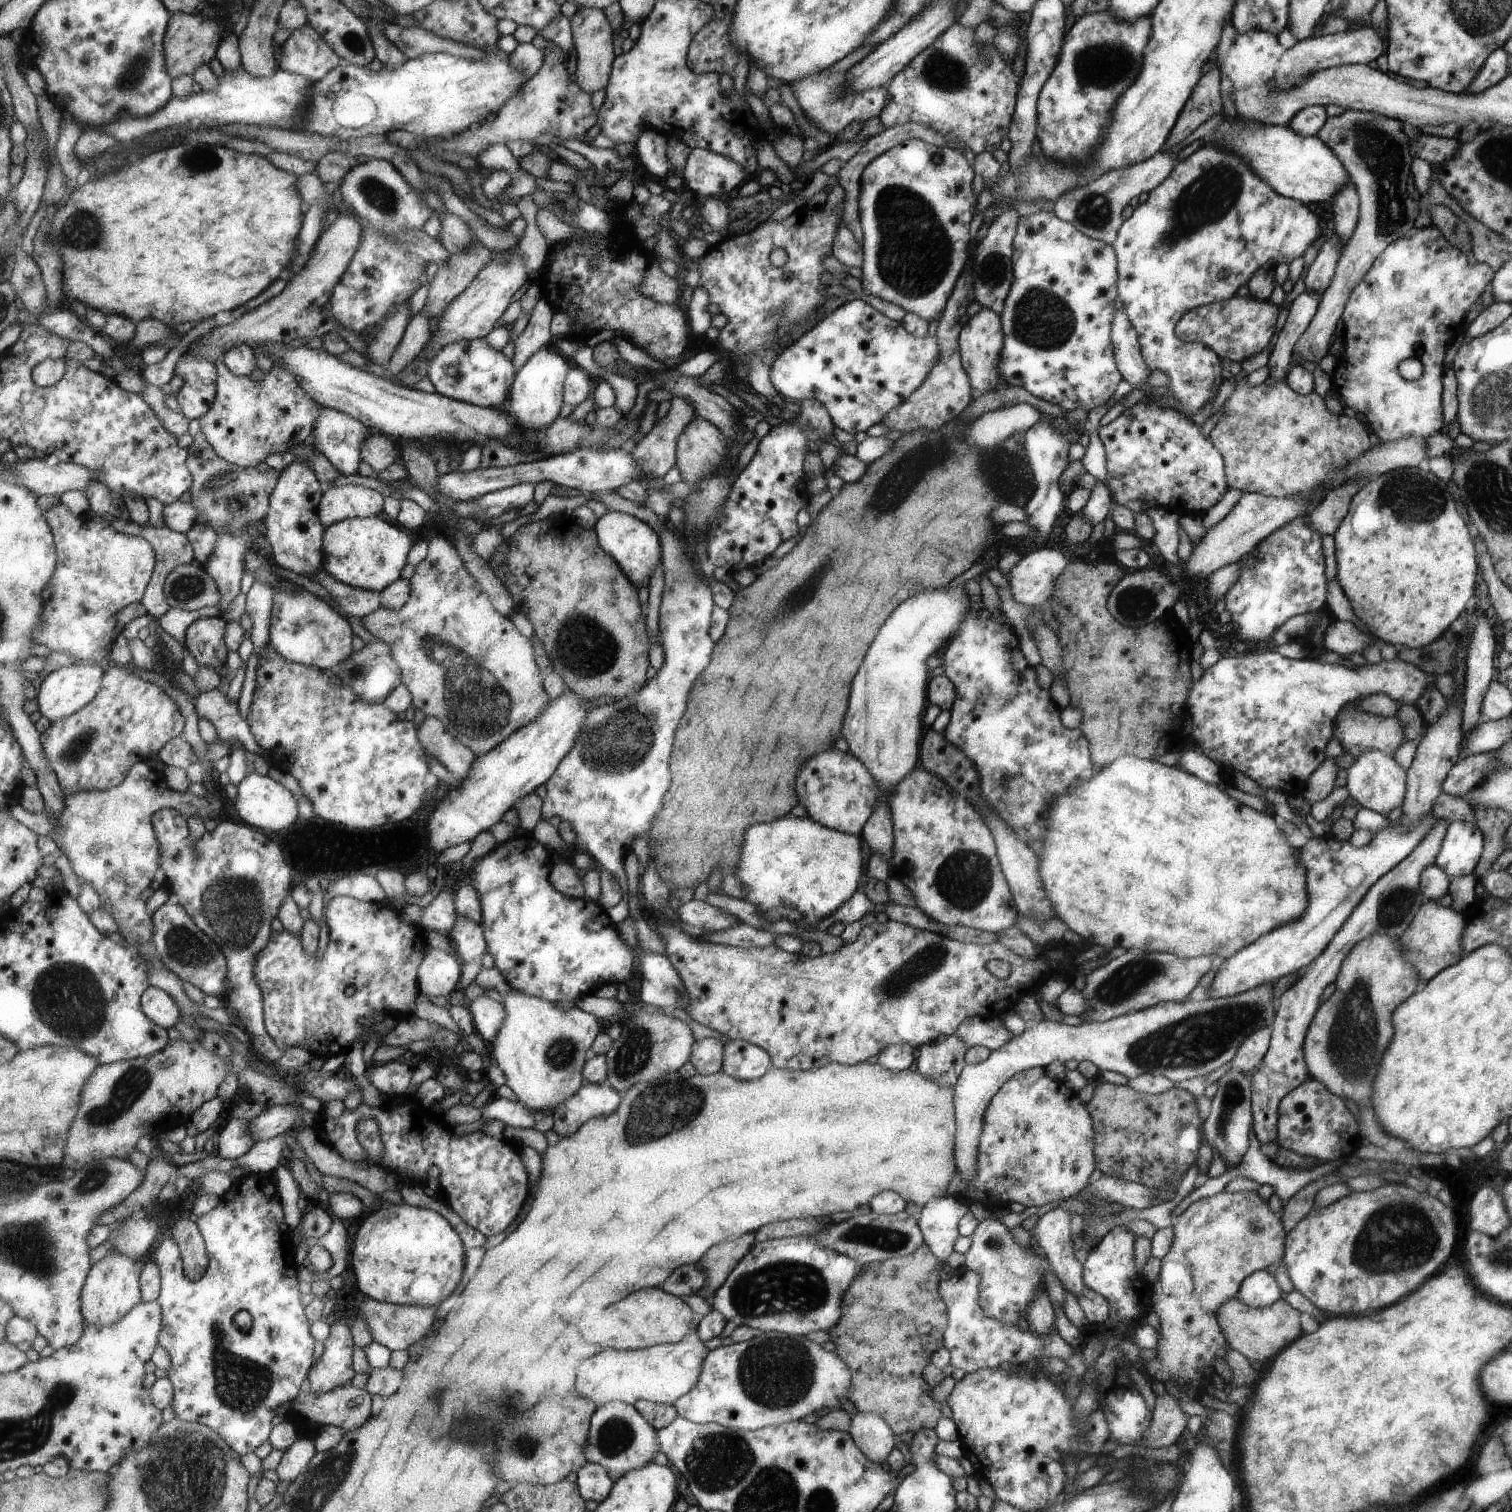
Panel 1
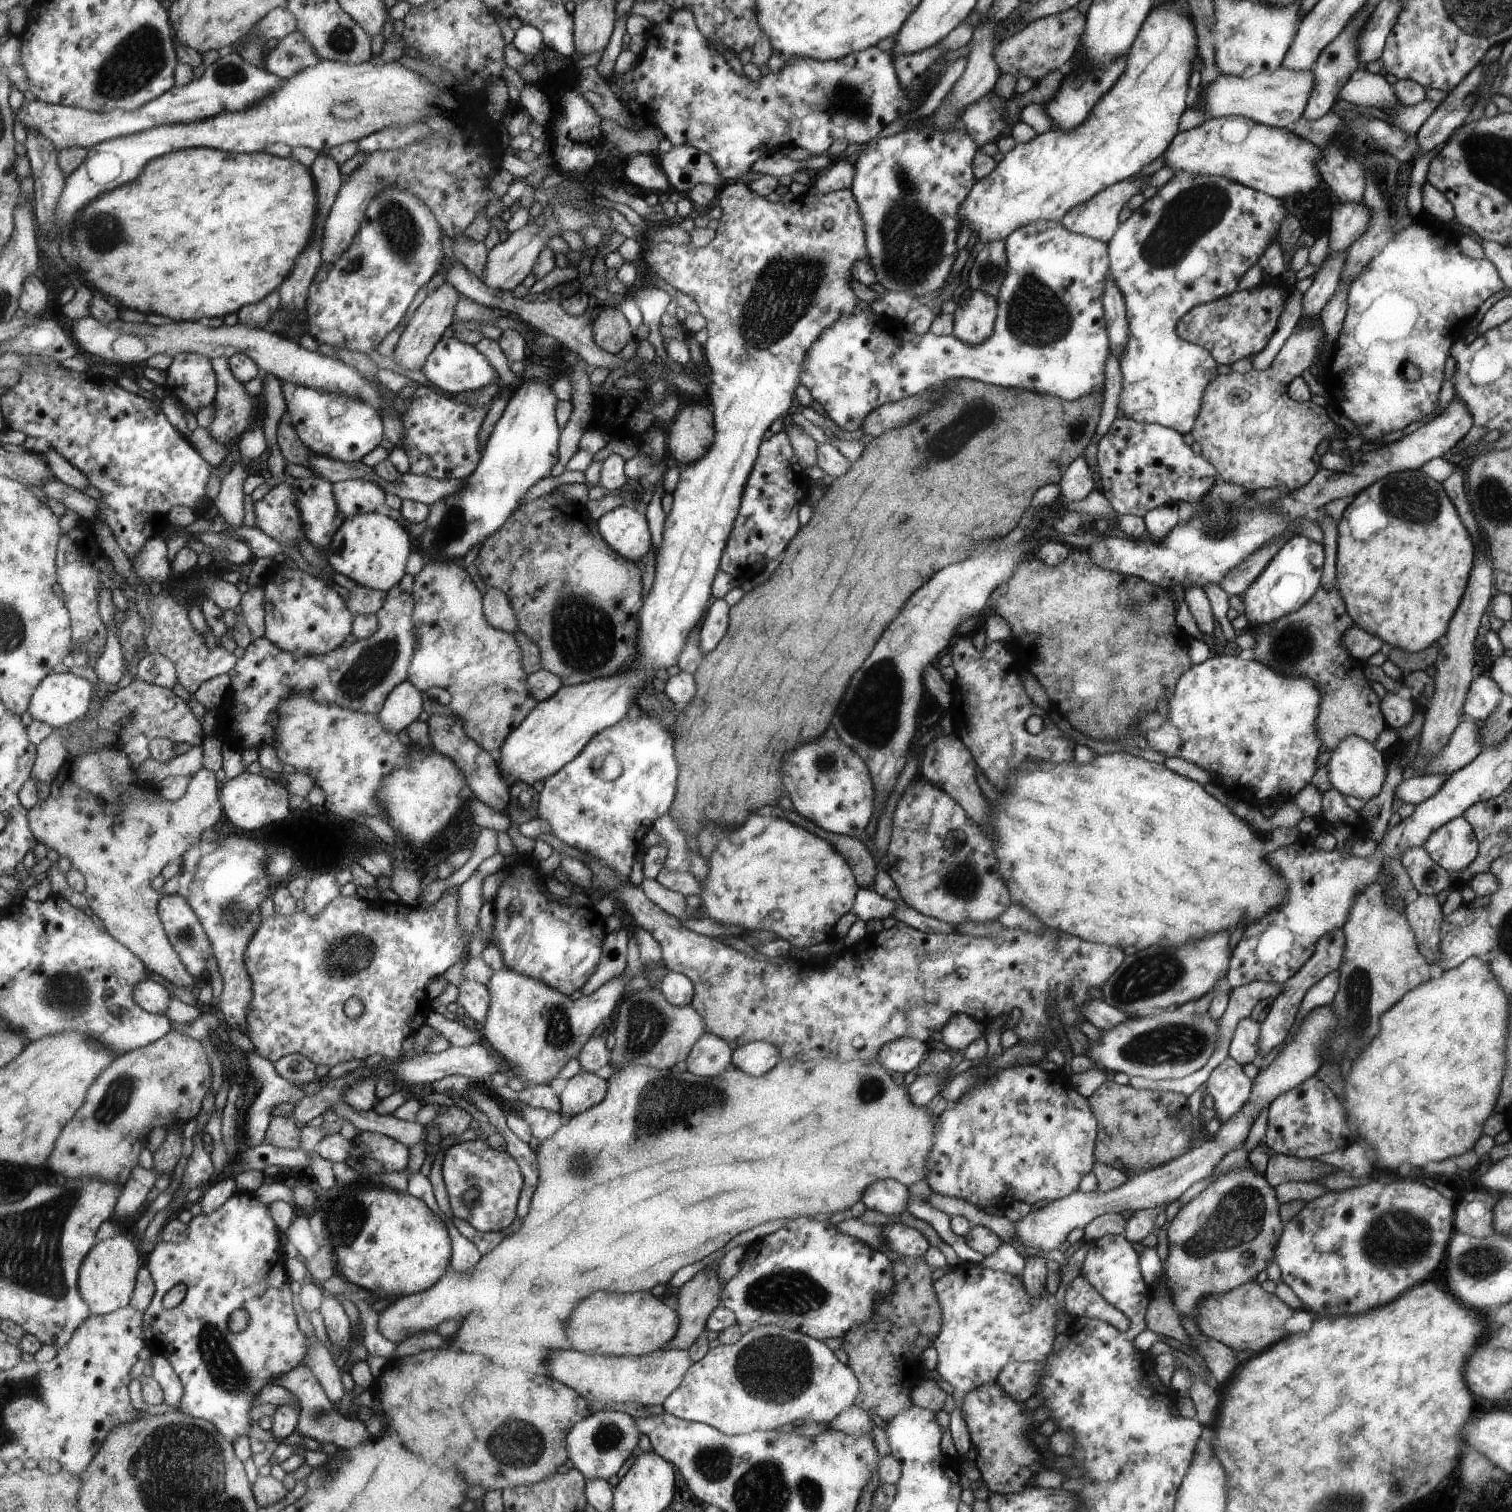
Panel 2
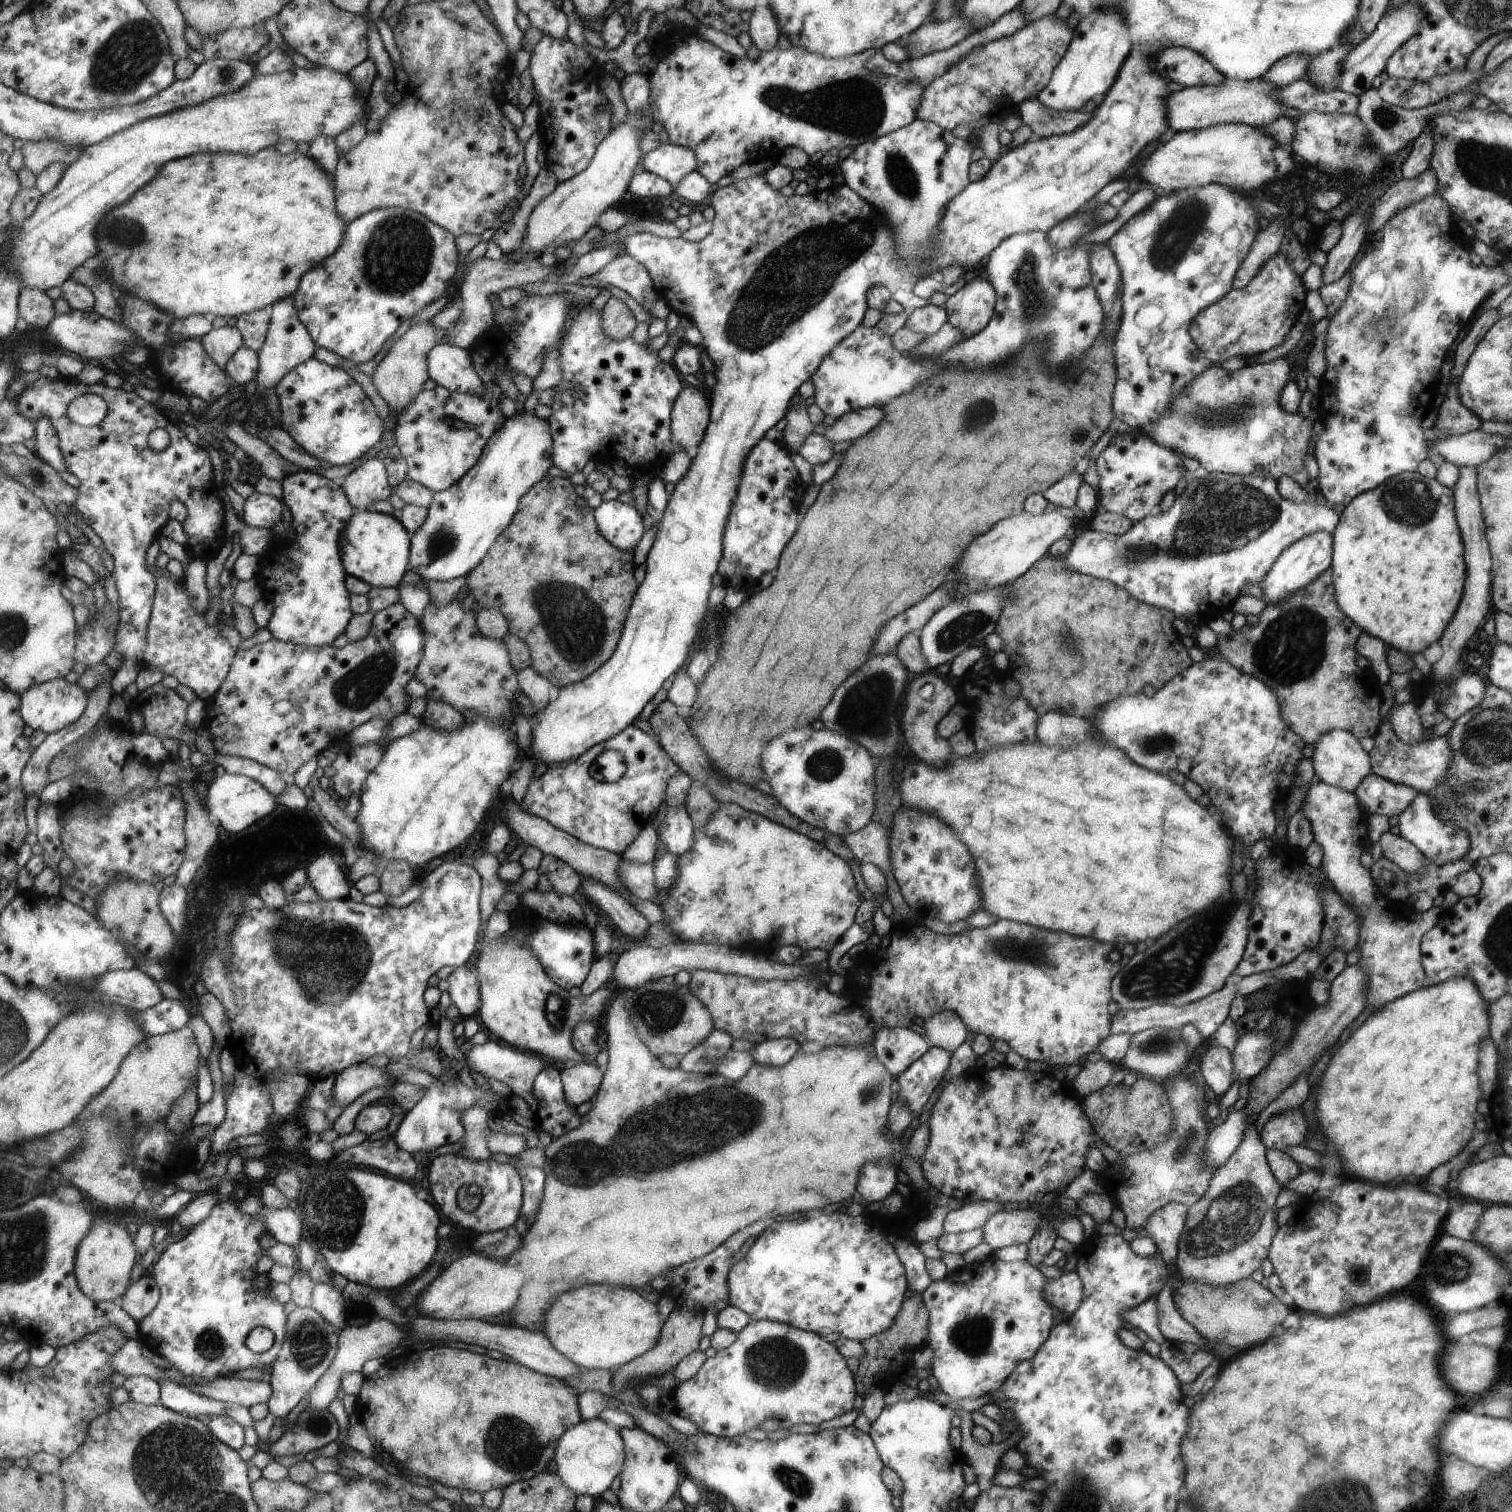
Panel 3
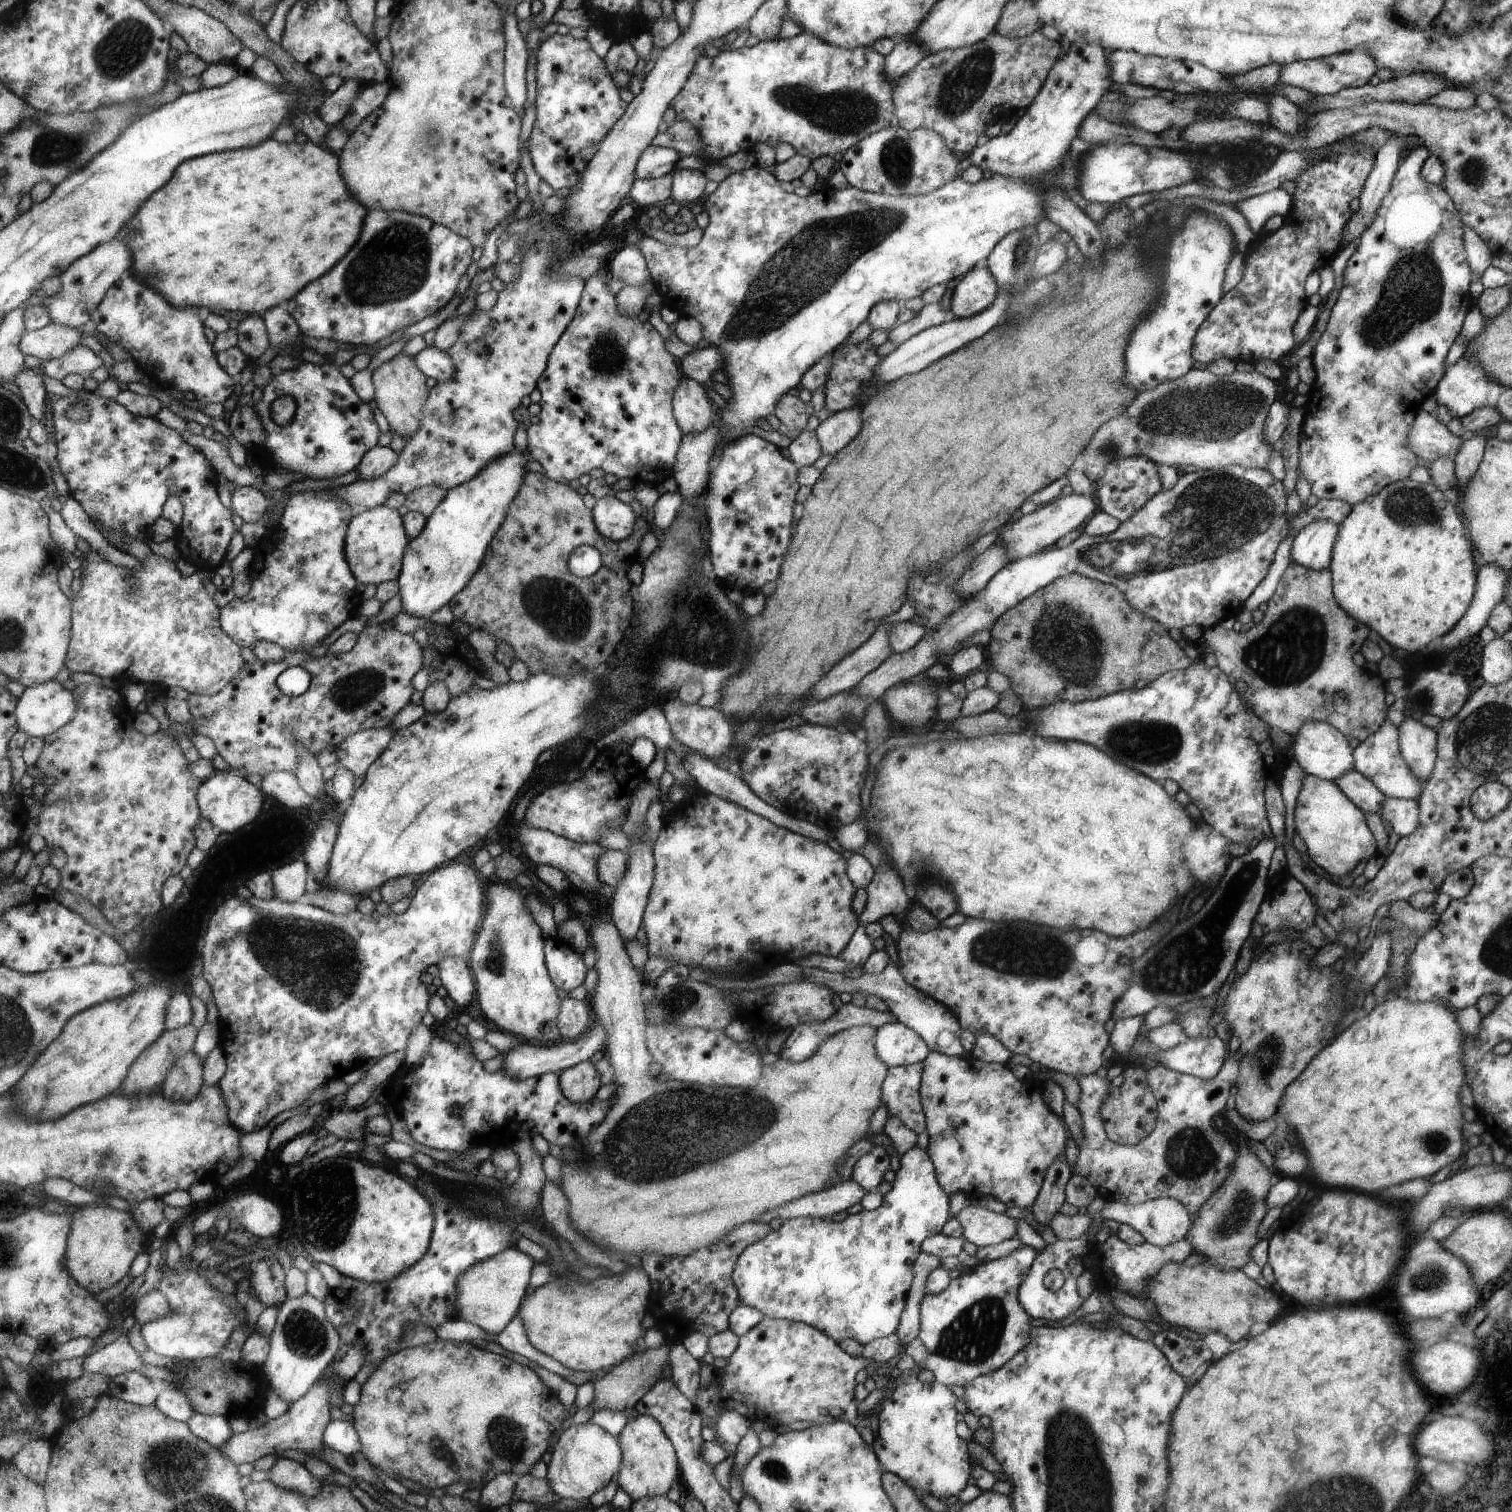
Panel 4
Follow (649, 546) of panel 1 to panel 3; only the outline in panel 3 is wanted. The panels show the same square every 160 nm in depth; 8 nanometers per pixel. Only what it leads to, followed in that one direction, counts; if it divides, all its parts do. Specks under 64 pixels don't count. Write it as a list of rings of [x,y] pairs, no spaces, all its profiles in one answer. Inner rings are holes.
[[[612,499],[601,502],[595,512],[598,527],[611,544],[626,551],[635,551],[646,533],[642,512],[635,504]]]

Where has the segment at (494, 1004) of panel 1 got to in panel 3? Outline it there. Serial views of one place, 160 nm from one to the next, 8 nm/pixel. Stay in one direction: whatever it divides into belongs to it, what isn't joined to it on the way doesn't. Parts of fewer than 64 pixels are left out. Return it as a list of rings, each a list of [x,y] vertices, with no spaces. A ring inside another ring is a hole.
[[[472,964],[458,967],[447,978],[451,1001],[462,1019],[478,1016],[482,1005],[481,981]]]

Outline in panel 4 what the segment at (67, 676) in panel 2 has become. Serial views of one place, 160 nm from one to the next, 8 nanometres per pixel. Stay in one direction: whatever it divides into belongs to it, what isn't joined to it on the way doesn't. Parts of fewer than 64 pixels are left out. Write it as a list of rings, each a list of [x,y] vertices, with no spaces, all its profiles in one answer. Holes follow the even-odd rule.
[[[52,680],[27,687],[19,697],[16,715],[21,731],[29,737],[45,738],[63,728],[77,707],[73,691]]]

